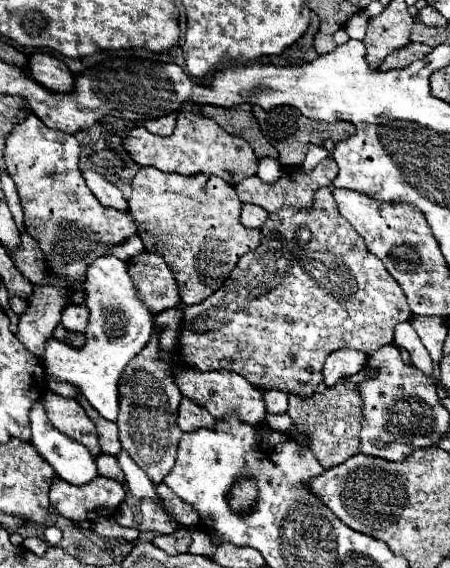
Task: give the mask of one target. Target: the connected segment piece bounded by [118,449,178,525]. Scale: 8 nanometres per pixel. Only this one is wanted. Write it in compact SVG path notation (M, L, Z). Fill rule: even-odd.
M122 449L120 455L118 455L118 465L120 465L120 469L124 471L124 477L126 477L126 491L128 491L128 495L130 495L132 499L136 499L136 501L144 501L144 499L154 501L154 503L166 513L168 521L172 521L172 523L178 525L178 519L176 519L170 511L166 511L164 501L158 497L156 485L154 485L154 483L148 479L148 475L130 459L130 455L128 455L124 449Z

